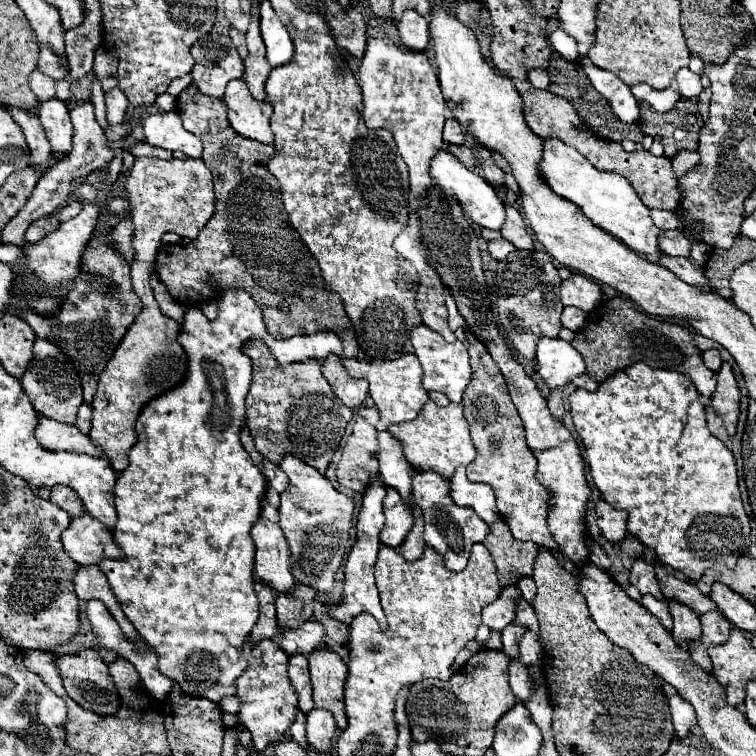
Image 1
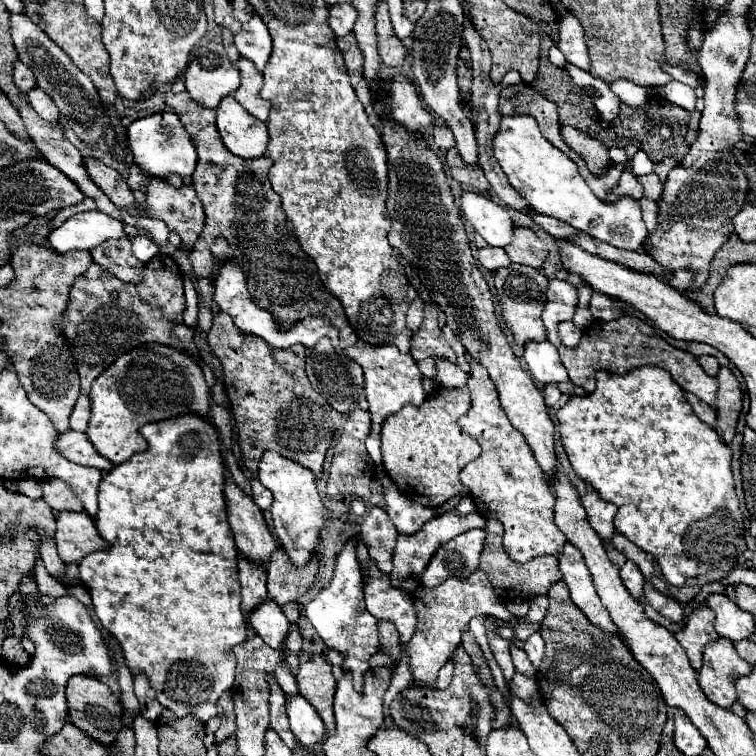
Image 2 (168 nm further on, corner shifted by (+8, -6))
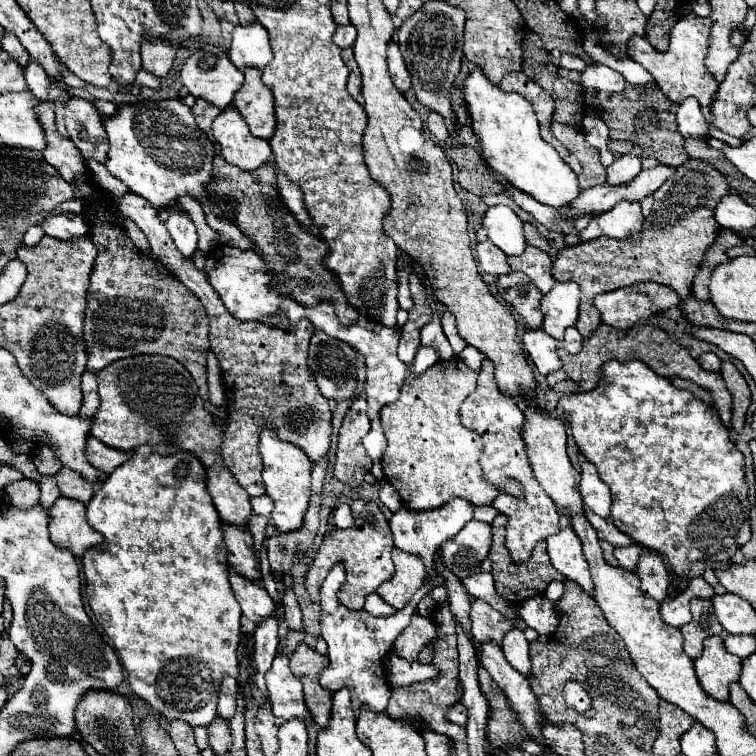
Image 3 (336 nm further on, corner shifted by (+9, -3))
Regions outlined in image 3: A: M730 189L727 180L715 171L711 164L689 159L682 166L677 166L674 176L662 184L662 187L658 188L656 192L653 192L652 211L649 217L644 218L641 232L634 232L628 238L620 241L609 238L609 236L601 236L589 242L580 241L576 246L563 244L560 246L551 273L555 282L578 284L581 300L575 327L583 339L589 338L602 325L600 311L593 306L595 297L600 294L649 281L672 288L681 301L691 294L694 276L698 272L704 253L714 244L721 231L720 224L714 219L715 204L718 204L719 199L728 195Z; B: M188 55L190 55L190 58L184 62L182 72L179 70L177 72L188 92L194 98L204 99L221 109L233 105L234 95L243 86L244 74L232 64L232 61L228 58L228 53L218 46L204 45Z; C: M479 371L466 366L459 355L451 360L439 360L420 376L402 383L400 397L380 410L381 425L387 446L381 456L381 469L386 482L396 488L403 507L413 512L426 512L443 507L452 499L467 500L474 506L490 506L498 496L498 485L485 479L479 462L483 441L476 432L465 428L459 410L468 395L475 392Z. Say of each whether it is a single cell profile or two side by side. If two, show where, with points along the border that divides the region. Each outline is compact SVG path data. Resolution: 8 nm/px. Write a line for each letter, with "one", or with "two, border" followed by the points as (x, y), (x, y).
A: one
B: one
C: one

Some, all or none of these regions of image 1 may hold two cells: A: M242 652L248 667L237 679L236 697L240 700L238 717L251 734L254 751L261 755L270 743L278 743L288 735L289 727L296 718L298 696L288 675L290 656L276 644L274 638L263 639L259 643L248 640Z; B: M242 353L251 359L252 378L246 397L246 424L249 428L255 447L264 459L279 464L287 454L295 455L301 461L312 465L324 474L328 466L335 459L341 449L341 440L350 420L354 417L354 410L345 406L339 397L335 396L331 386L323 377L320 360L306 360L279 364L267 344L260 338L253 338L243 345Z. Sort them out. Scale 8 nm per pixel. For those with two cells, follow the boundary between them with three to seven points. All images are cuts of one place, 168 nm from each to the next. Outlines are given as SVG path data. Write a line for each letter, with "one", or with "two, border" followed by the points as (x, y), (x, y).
A: one
B: one

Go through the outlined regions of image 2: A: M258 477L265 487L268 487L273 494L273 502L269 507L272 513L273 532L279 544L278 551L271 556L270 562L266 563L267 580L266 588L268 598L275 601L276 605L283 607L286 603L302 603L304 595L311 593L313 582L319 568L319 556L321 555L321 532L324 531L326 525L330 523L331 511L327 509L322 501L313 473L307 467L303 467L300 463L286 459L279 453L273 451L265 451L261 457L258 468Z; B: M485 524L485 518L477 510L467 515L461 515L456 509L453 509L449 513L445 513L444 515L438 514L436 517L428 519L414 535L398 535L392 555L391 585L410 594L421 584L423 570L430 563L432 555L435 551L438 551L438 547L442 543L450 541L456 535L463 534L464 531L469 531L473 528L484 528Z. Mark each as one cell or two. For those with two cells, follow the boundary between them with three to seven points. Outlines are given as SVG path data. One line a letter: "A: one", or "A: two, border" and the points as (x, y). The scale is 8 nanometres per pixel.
A: two, border (279, 547), (297, 566), (305, 565), (315, 555), (318, 557)
B: one

